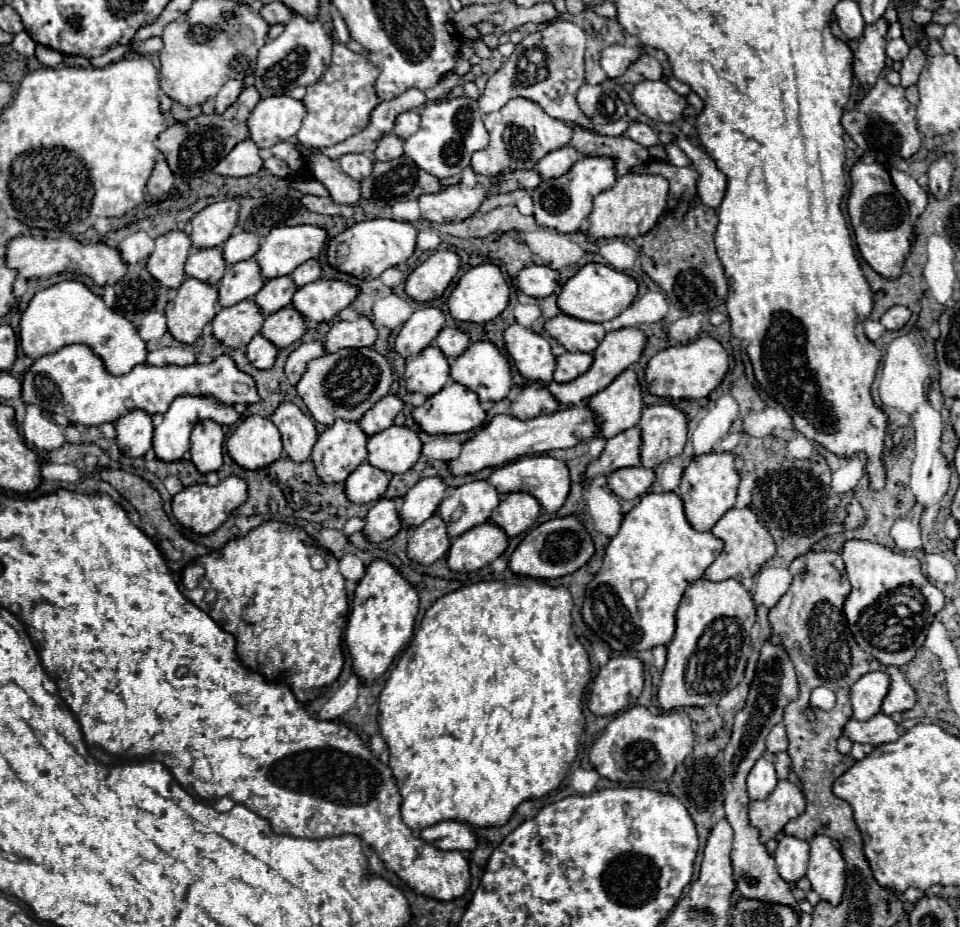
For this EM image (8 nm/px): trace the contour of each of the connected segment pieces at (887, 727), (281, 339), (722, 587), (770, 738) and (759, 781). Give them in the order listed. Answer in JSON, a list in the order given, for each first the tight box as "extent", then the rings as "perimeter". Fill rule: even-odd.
[{"extent":[843,713,899,747],"perimeter":[[[877,713],[867,721],[849,719],[843,727],[843,735],[847,739],[851,739],[853,743],[869,743],[873,747],[899,739],[899,733],[899,725],[883,713]]]},{"extent":[261,307,305,349],"perimeter":[[[283,307],[277,313],[267,315],[261,327],[261,335],[267,341],[271,341],[277,349],[285,349],[291,343],[299,341],[303,333],[305,333],[305,319],[293,307]]]},{"extent":[657,579,755,711],"perimeter":[[[735,579],[711,583],[695,581],[683,595],[677,609],[675,637],[667,647],[667,663],[661,675],[657,701],[665,711],[677,707],[717,705],[721,695],[733,689],[745,673],[753,649],[749,631],[755,623],[751,593]]]},{"extent":[767,723,787,753],"perimeter":[[[779,723],[775,725],[769,735],[767,735],[767,751],[771,753],[781,753],[781,751],[787,751],[787,733],[785,733],[785,725]]]},{"extent":[747,759,777,799],"perimeter":[[[759,759],[749,777],[747,777],[747,793],[751,799],[767,799],[771,795],[771,791],[775,789],[777,783],[777,773],[775,773],[775,765],[767,759]]]}]

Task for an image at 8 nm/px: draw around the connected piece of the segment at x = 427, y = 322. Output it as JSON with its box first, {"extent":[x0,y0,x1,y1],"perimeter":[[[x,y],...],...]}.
{"extent":[395,307,445,359],"perimeter":[[[435,307],[417,309],[401,327],[395,339],[395,351],[407,359],[429,347],[445,325],[445,315]]]}

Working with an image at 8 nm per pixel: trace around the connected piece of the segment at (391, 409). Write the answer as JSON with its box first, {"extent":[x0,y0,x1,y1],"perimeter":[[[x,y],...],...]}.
{"extent":[359,395,403,435],"perimeter":[[[387,395],[359,419],[359,427],[365,431],[365,435],[381,433],[383,429],[393,425],[395,415],[401,411],[403,411],[403,401],[397,395]]]}

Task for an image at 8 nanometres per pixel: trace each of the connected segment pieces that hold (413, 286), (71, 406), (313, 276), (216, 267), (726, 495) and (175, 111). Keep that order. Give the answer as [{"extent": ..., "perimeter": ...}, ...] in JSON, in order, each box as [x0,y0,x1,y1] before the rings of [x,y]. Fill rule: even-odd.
[{"extent":[405,251,459,303],"perimeter":[[[435,251],[407,277],[405,293],[417,303],[433,301],[445,293],[457,271],[459,257],[453,251]]]},{"extent":[21,345,259,427],"perimeter":[[[69,345],[57,353],[37,359],[27,373],[23,375],[21,399],[25,405],[37,405],[45,413],[65,415],[71,423],[85,427],[99,427],[103,423],[113,423],[121,415],[127,415],[133,409],[141,409],[149,415],[165,413],[173,399],[181,395],[213,395],[221,405],[251,405],[259,401],[255,391],[255,381],[251,375],[239,371],[231,357],[221,355],[209,365],[193,363],[187,367],[165,365],[165,367],[147,367],[135,365],[127,375],[115,377],[109,375],[101,359],[85,345]]]},{"extent":[291,259,321,287],"perimeter":[[[309,259],[307,263],[299,265],[299,267],[291,273],[291,279],[293,279],[293,283],[295,283],[297,287],[303,287],[303,285],[307,285],[307,283],[313,283],[313,281],[317,281],[319,277],[321,277],[321,267],[319,267],[317,259]]]},{"extent":[185,247,225,285],"perimeter":[[[219,247],[195,249],[185,261],[185,275],[199,279],[207,285],[217,285],[219,279],[223,277],[223,271],[225,271],[225,263]]]},{"extent":[679,453,739,531],"perimeter":[[[707,453],[693,457],[683,471],[679,485],[679,497],[683,499],[687,521],[695,531],[711,531],[711,527],[735,505],[739,485],[739,473],[735,469],[735,457],[731,453]]]},{"extent":[171,103,201,123],"perimeter":[[[173,103],[173,107],[171,107],[171,115],[173,115],[173,119],[175,119],[175,121],[179,121],[179,123],[187,123],[189,119],[197,117],[199,113],[201,113],[201,107],[187,109],[187,107],[179,105],[179,103]]]}]

